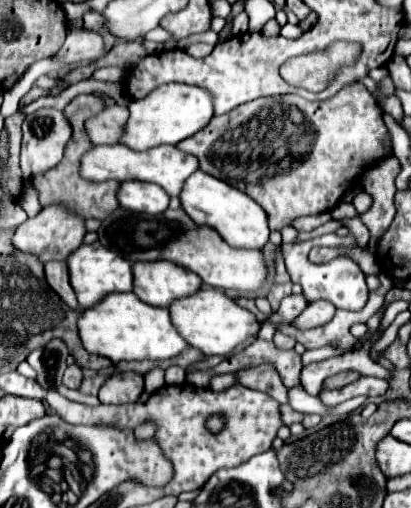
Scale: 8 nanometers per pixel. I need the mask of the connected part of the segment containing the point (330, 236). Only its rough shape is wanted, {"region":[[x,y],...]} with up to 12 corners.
{"region":[[327,233],[281,245],[293,283],[307,301],[359,311],[365,273],[347,255],[311,263],[313,247],[353,247],[353,235]]}

